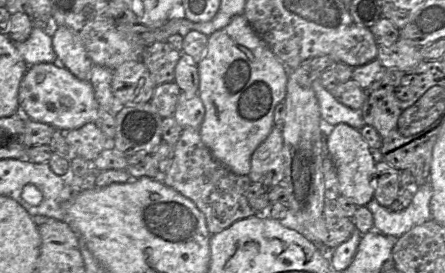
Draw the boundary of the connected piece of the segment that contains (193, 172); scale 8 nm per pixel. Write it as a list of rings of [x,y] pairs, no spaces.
[[[187,127],[174,146],[172,164],[164,175],[164,183],[192,200],[204,214],[211,235],[217,234],[234,222],[256,215],[246,193],[251,184],[249,175],[237,175],[219,162],[203,143],[199,128]]]

